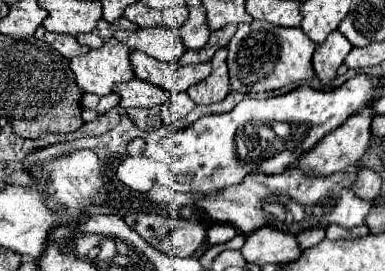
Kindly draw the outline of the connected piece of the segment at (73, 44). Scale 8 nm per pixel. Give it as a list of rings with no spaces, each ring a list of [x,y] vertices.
[[[38,27],[36,33],[34,33],[36,39],[42,39],[44,43],[52,45],[58,53],[62,53],[66,59],[72,59],[76,55],[86,55],[90,49],[88,47],[82,47],[76,37],[70,37],[70,35],[58,35],[58,33],[50,33],[46,31],[44,27]]]

